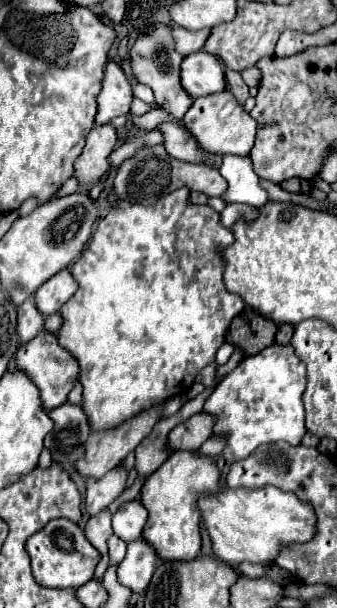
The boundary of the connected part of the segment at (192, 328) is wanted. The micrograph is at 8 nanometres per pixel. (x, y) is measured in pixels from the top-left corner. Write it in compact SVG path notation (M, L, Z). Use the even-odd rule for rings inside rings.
M179 188L179 190L163 196L161 200L157 200L153 206L129 204L129 202L121 200L121 204L117 208L113 208L105 218L99 220L99 224L97 224L91 240L83 248L81 258L71 268L71 274L73 274L73 278L77 282L77 292L59 310L59 314L63 318L63 324L61 324L59 332L57 332L57 336L59 336L59 342L63 344L63 348L69 350L77 358L77 362L79 362L79 382L83 384L83 402L81 402L81 408L83 408L83 412L89 418L91 430L109 430L109 428L115 428L121 422L129 420L131 416L137 416L139 412L149 410L151 406L163 404L169 398L187 392L193 386L197 374L209 362L213 362L215 352L225 342L225 332L227 332L231 320L245 308L243 300L237 294L227 292L225 282L223 282L223 258L217 252L217 248L229 246L233 242L231 230L227 230L221 224L219 214L211 206L187 204L187 196L189 196L189 190L187 188Z

